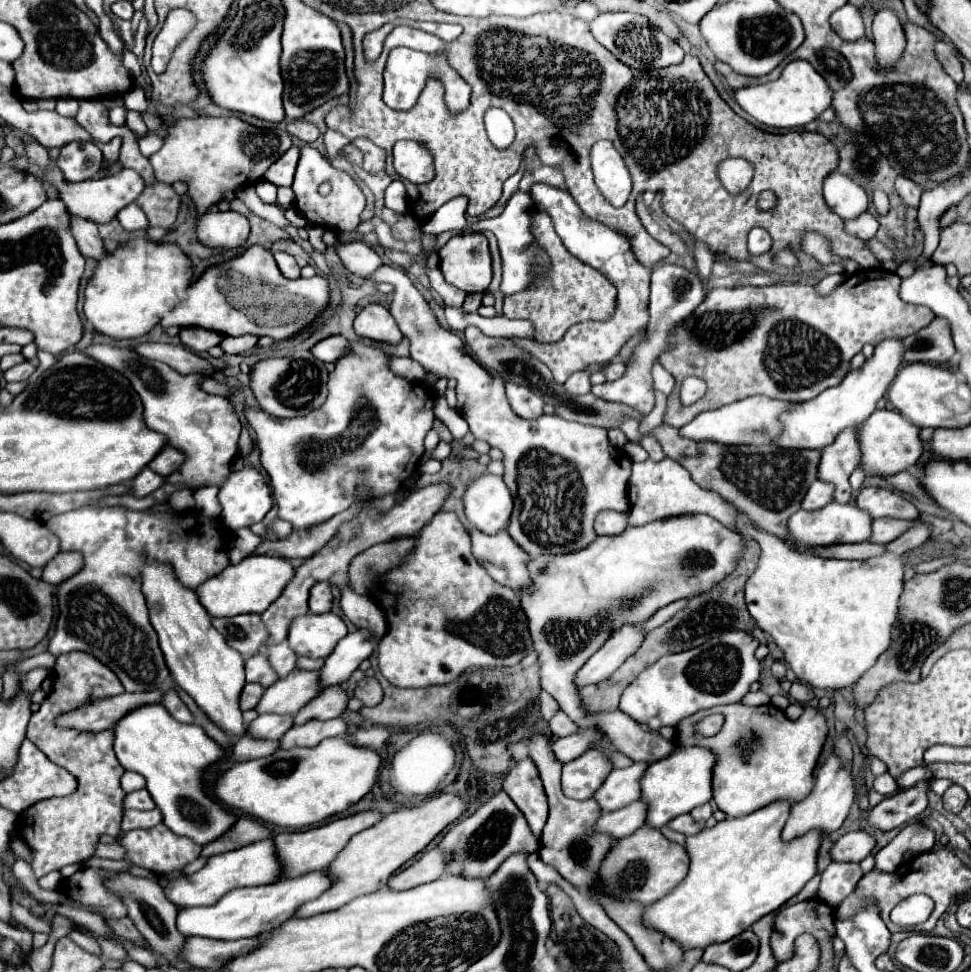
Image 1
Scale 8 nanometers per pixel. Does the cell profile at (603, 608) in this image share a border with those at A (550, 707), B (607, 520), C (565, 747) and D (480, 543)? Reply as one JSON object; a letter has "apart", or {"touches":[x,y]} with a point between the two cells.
{"A":{"touches":[552,697]},"B":{"touches":[613,534]},"C":{"touches":[594,728]},"D":{"touches":[528,575]}}

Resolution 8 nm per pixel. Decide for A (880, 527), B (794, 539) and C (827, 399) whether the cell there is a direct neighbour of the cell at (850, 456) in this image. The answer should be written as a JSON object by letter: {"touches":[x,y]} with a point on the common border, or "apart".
{"A":"apart","B":{"touches":[842,503]},"C":{"touches":[837,435]}}

